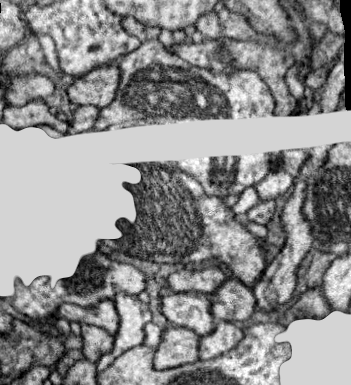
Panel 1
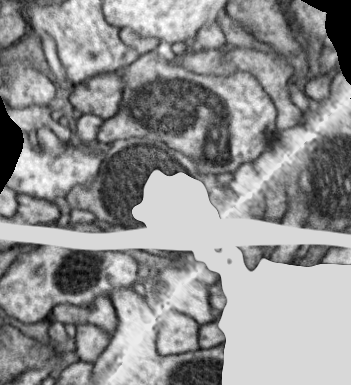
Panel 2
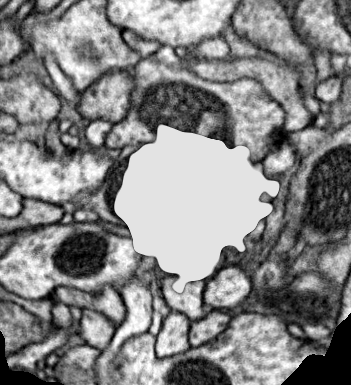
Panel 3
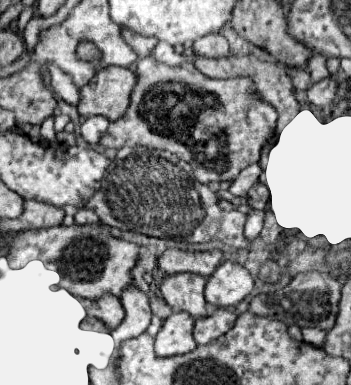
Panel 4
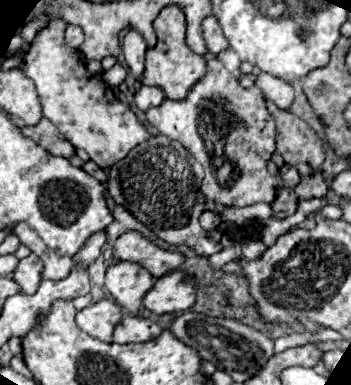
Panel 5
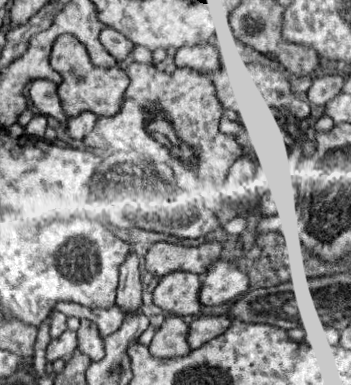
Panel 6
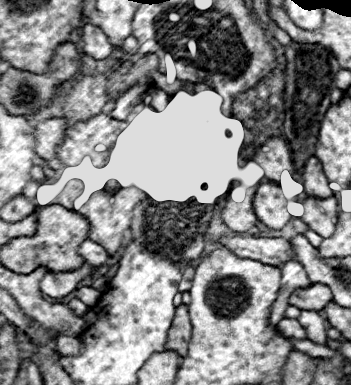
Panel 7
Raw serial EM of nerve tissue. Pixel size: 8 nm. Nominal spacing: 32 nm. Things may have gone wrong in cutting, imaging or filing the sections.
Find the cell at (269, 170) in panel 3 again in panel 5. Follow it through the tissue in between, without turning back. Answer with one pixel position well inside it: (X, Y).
(286, 202)

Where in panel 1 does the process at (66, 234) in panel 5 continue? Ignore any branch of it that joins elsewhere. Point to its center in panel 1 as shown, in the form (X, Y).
(80, 278)

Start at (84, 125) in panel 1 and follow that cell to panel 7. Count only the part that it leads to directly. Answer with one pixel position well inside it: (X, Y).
(95, 253)

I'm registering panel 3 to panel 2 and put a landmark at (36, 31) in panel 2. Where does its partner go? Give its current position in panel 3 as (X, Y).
(35, 47)

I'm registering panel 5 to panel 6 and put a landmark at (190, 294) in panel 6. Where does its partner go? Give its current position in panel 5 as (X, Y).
(136, 289)

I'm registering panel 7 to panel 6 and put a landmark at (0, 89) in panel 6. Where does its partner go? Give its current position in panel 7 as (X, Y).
(45, 325)

